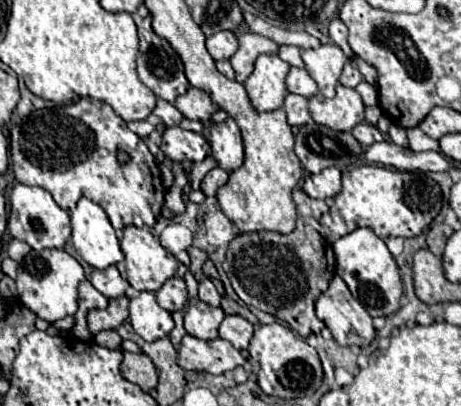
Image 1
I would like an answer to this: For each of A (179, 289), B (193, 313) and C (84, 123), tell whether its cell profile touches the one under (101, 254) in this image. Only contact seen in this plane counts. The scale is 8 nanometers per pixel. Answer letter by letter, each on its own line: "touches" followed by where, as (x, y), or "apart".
A: apart
B: apart
C: touches (100, 206)

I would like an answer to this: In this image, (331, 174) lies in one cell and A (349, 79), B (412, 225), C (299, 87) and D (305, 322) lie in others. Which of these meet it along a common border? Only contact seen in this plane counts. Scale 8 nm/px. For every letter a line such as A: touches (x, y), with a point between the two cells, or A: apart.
A: apart
B: touches (340, 186)
C: apart
D: touches (309, 195)

